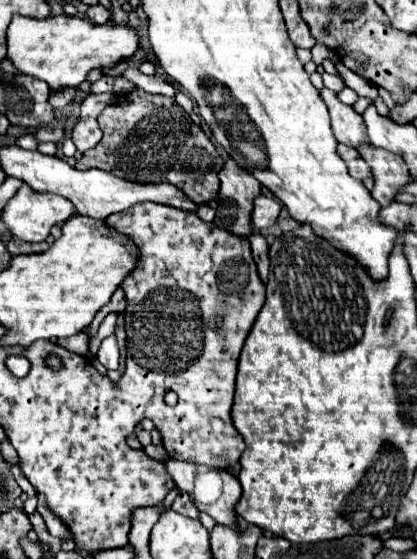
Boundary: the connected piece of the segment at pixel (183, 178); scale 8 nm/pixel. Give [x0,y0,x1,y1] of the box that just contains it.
[76,88,224,204]

